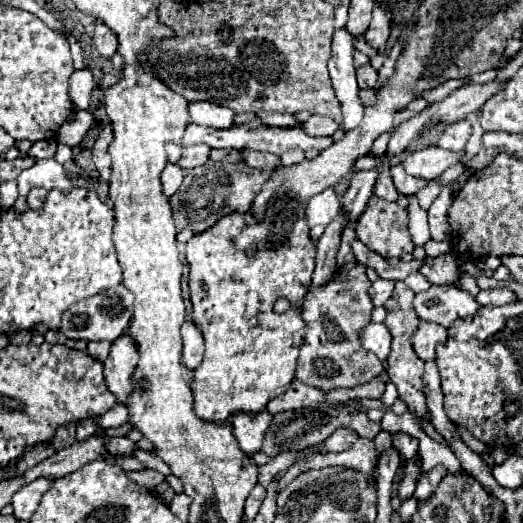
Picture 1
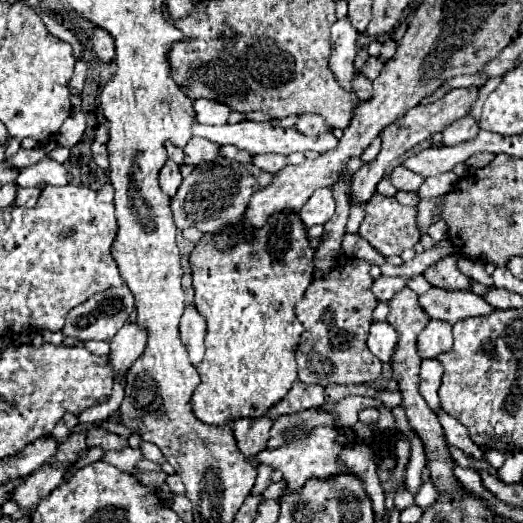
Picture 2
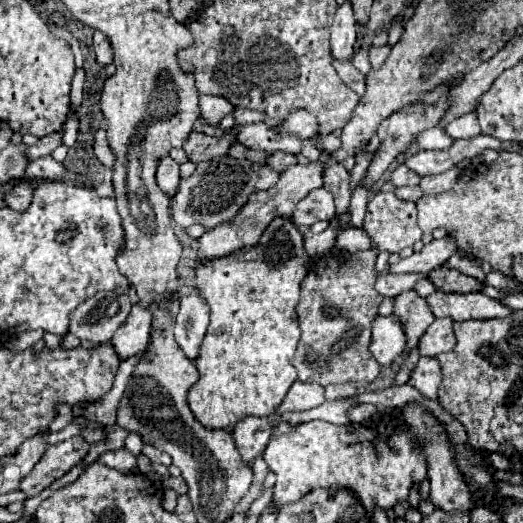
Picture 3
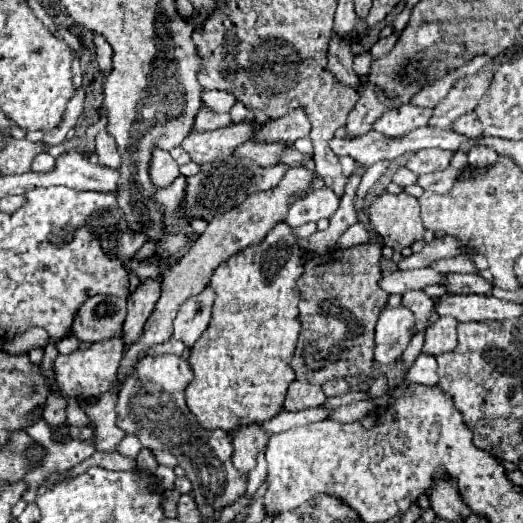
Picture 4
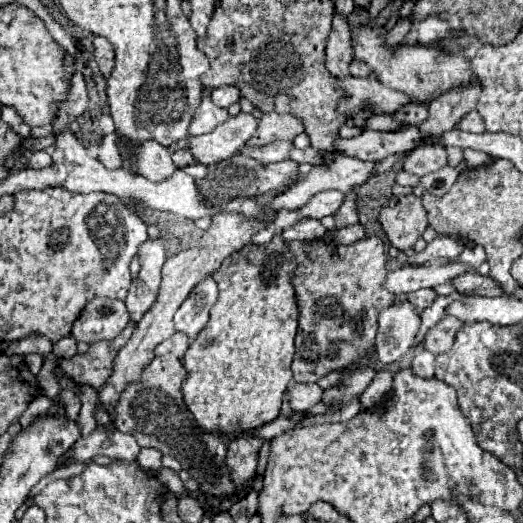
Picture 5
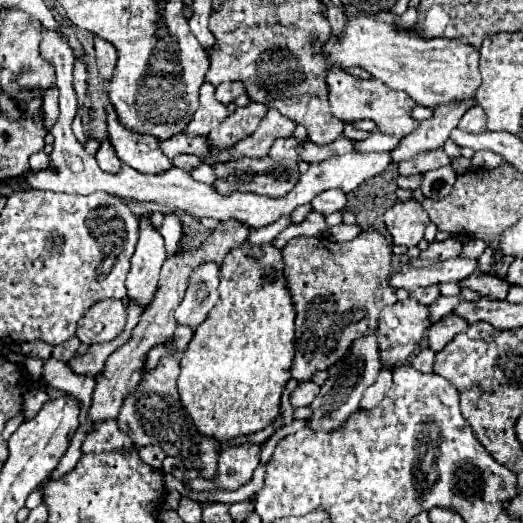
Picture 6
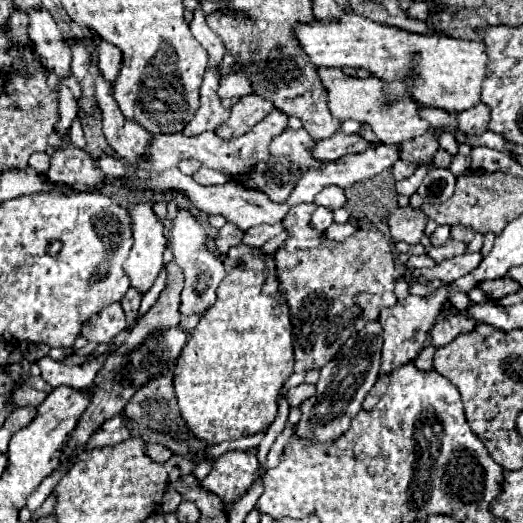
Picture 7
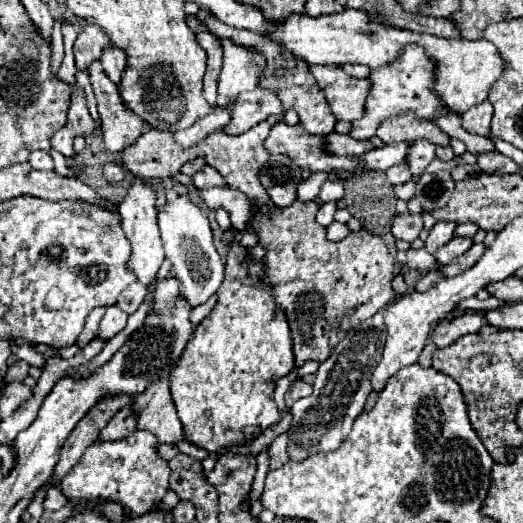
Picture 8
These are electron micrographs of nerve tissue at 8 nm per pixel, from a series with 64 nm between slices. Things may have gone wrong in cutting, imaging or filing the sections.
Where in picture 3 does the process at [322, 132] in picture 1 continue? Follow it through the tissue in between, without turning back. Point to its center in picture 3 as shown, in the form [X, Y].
[301, 124]

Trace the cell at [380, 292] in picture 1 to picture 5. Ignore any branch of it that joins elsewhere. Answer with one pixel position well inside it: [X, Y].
[406, 280]

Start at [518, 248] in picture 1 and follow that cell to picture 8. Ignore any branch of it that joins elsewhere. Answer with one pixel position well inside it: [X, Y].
[492, 202]

